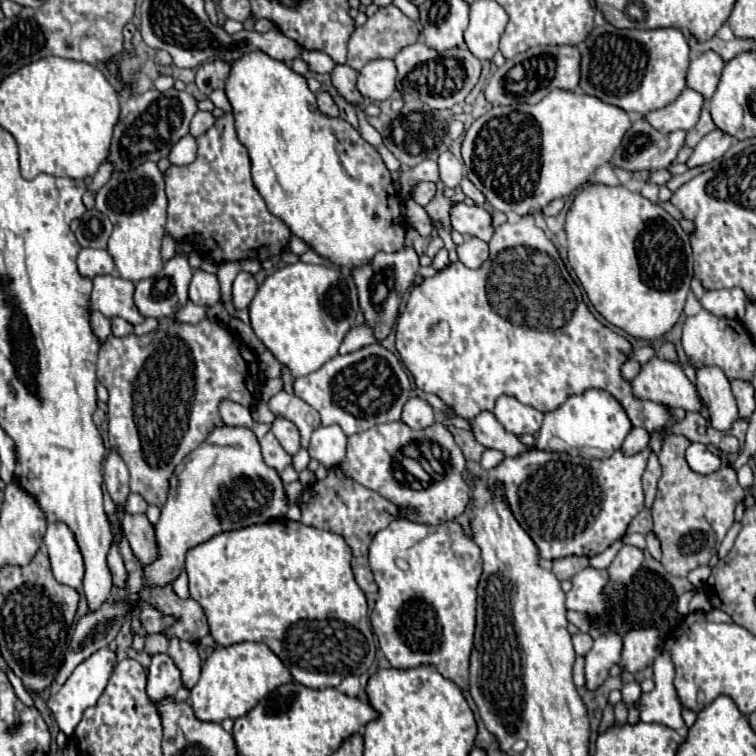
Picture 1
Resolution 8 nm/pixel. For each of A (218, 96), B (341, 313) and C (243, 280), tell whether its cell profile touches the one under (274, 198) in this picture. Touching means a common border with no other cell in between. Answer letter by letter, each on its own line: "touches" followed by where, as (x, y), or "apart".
A: touches (228, 100)
B: touches (339, 268)
C: apart

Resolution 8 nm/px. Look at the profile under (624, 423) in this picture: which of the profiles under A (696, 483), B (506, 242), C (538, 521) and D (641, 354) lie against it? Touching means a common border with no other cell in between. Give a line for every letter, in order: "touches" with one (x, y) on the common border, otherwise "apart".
A: apart
B: touches (599, 389)
C: touches (610, 455)
D: apart

